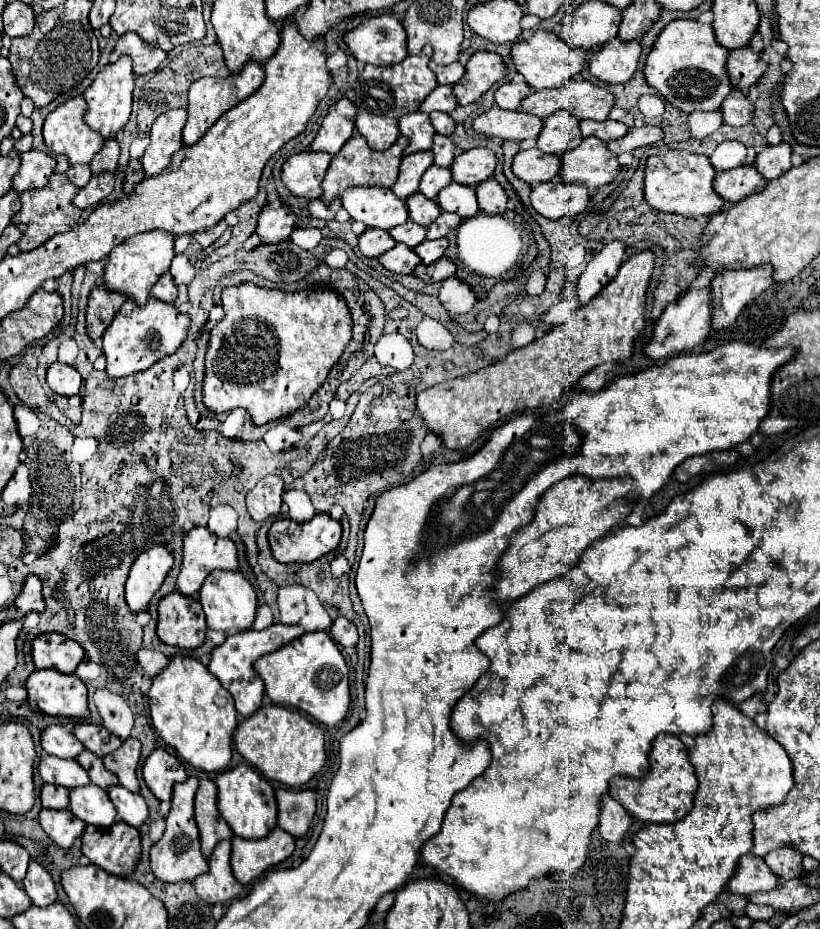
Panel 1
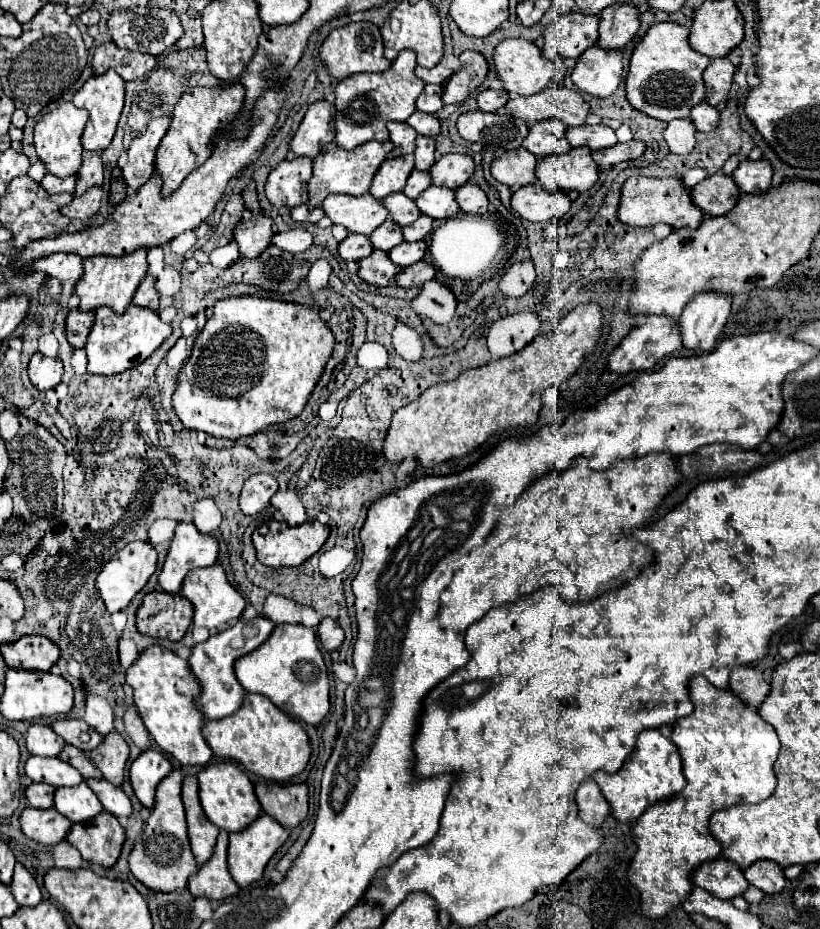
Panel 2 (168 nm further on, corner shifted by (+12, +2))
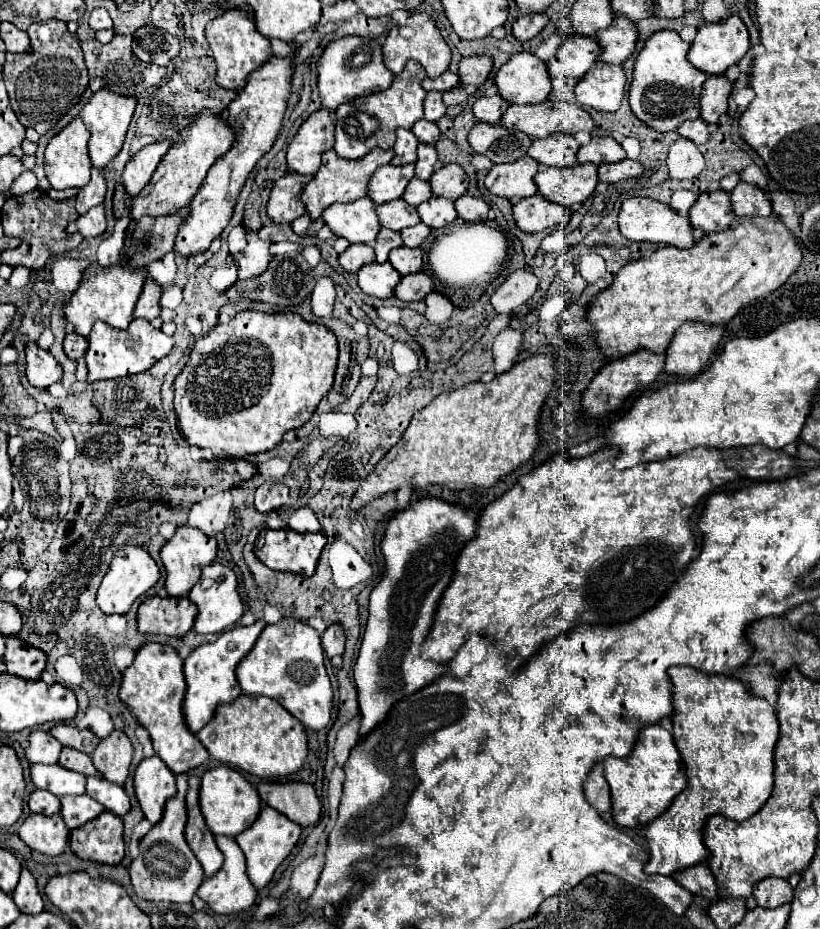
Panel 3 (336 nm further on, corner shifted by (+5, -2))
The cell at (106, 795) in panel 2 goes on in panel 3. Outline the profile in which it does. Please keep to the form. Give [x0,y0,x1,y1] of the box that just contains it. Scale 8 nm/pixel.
[86,778,130,816]

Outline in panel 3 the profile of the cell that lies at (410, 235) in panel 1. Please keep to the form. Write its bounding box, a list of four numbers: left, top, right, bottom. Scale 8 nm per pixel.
[374,228,402,264]

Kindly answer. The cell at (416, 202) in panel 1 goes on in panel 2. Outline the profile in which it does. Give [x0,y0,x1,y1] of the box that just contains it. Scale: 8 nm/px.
[383,192,421,226]

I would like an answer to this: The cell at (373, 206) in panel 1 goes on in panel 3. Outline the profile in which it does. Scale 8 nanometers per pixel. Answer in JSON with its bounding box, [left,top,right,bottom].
[322,196,382,244]

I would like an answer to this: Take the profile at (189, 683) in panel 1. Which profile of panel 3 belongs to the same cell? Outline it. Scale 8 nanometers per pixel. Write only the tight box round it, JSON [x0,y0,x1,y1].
[120,642,210,774]

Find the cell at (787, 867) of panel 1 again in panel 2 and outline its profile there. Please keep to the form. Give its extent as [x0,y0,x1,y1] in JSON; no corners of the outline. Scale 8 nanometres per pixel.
[743,862,787,894]

